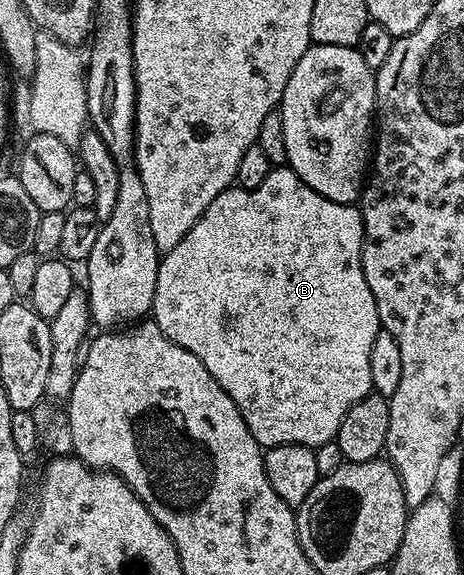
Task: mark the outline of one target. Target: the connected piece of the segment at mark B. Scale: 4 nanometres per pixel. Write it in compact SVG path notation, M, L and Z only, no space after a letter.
M273 167L270 175L259 187L242 189L233 187L222 191L206 211L182 235L182 243L174 247L169 253L163 254L158 267L158 283L152 300L151 320L155 321L159 329L171 341L178 343L178 347L186 347L190 355L197 357L214 375L214 379L234 399L242 419L246 419L246 427L250 427L250 435L265 450L279 445L305 445L308 449L316 449L336 440L338 427L342 427L342 419L346 419L346 411L354 407L362 398L373 392L370 379L370 346L382 331L378 307L374 303L374 295L370 295L370 287L366 283L366 275L362 267L360 252L364 249L364 224L362 215L356 205L334 203L318 191L314 191L292 169L287 167Z

